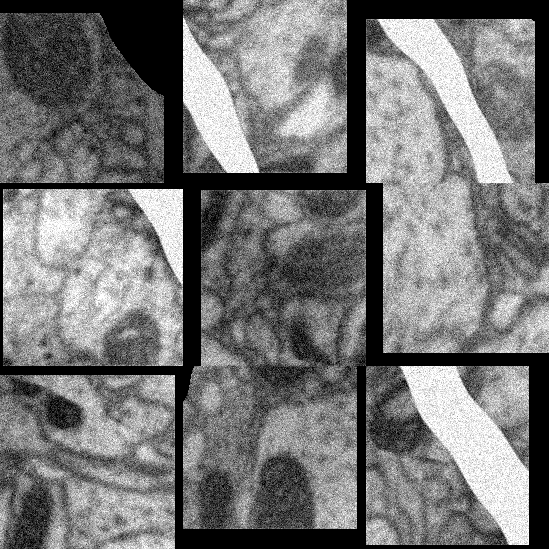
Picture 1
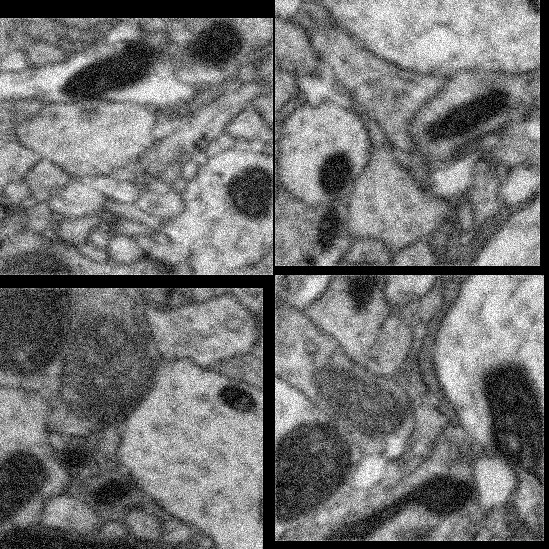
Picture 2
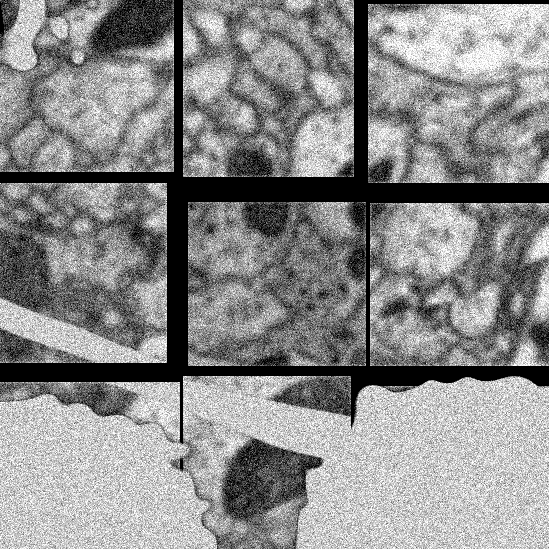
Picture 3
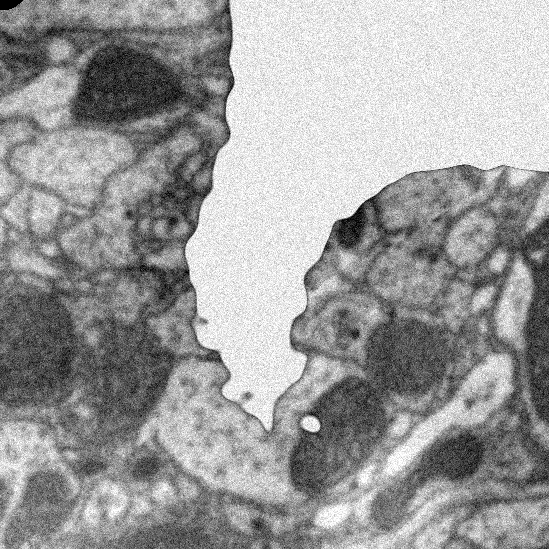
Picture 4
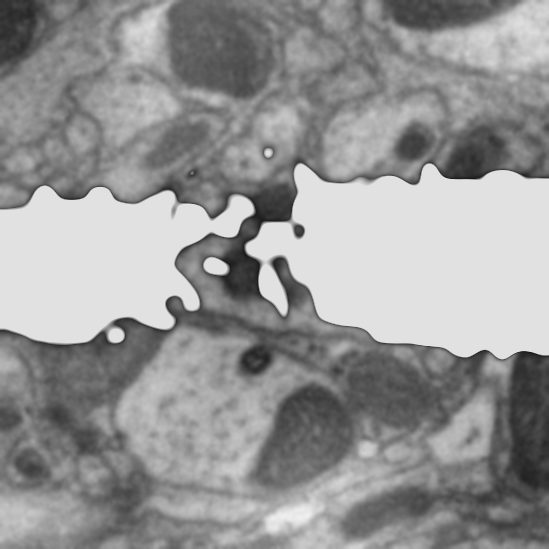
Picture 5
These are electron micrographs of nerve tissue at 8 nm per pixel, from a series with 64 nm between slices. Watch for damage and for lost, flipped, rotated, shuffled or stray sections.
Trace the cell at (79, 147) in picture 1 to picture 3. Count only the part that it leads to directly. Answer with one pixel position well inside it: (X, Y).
(57, 157)

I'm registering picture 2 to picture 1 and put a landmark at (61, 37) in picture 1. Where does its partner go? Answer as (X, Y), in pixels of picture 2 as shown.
(7, 320)

